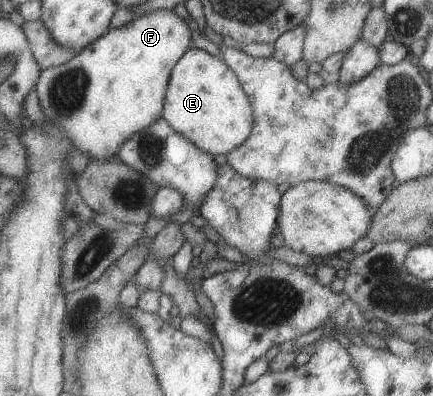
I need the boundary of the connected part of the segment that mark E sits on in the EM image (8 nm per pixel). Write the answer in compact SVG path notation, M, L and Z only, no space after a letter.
M200 48L187 49L174 64L161 116L174 131L211 156L228 153L242 145L254 123L250 99L242 91L234 72L222 59Z

